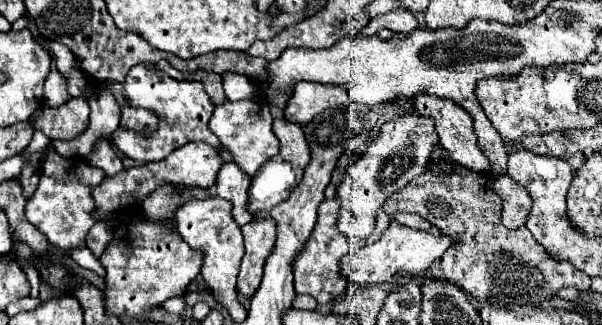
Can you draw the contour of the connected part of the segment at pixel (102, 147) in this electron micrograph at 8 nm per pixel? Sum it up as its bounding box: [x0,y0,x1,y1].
[86,140,124,176]

